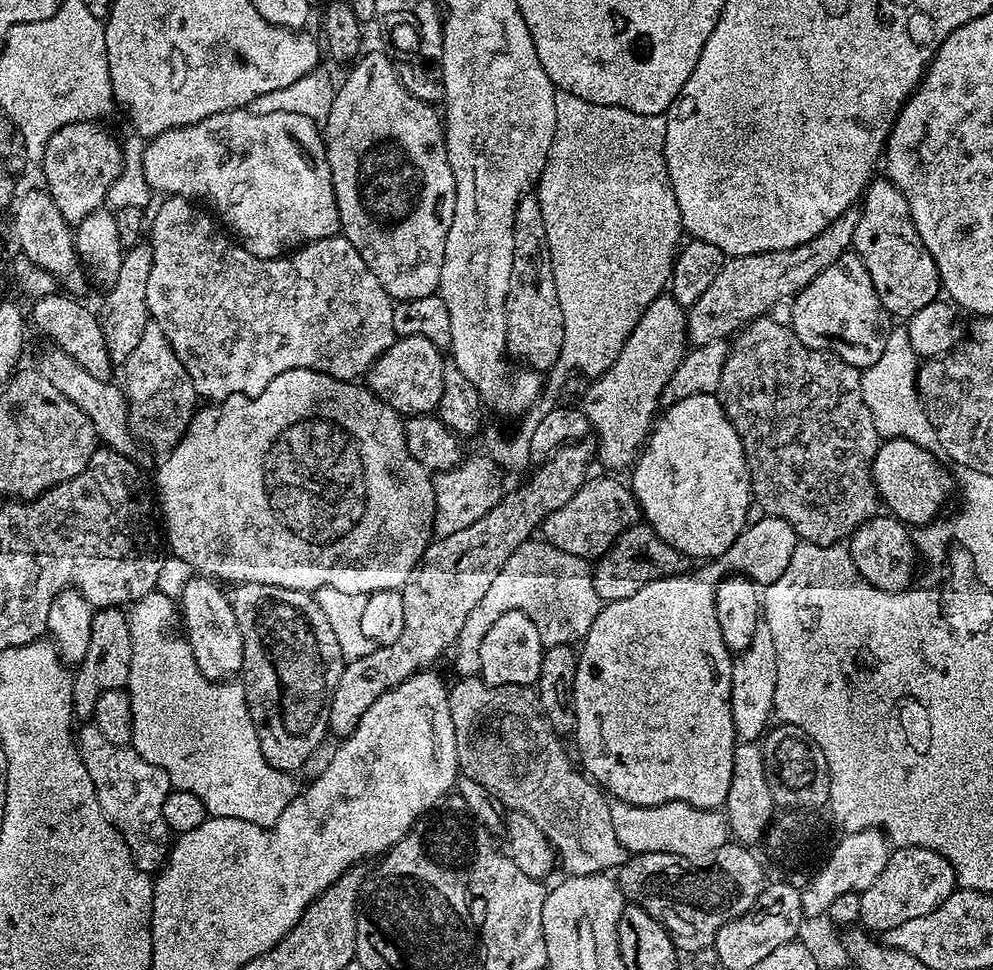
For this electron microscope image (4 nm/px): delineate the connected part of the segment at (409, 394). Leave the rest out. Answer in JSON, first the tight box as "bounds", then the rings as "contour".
{"bounds":[366,336,445,417],"contour":[[[401,336],[393,342],[366,373],[366,387],[386,406],[399,412],[401,417],[432,414],[440,407],[445,357],[426,338]]]}

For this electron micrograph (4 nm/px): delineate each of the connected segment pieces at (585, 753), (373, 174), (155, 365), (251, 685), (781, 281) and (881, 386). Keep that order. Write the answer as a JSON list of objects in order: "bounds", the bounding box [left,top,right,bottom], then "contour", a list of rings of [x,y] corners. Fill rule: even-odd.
[{"bounds":[572,515,798,810],"contour":[[[764,515],[760,522],[745,528],[738,538],[720,556],[709,559],[700,569],[689,570],[682,576],[667,576],[661,580],[650,582],[638,590],[638,594],[630,594],[630,598],[610,600],[603,605],[589,633],[583,638],[578,648],[576,658],[576,680],[572,683],[574,693],[574,711],[576,713],[576,748],[580,751],[579,763],[583,771],[609,797],[615,798],[622,804],[633,804],[639,808],[653,808],[677,800],[695,808],[705,810],[720,810],[724,807],[724,799],[730,790],[730,774],[734,770],[734,749],[738,743],[734,730],[733,718],[730,714],[730,678],[732,677],[733,653],[729,652],[726,642],[722,642],[716,617],[716,587],[725,576],[739,574],[760,586],[767,586],[782,578],[782,570],[790,566],[790,558],[794,554],[798,537],[794,525],[777,516]]]},{"bounds":[326,51,454,301],"contour":[[[365,51],[347,70],[348,77],[344,85],[337,87],[336,97],[333,100],[333,109],[330,110],[329,120],[326,125],[326,147],[328,161],[330,162],[330,174],[334,186],[334,198],[340,215],[340,232],[358,250],[362,262],[366,262],[368,269],[382,282],[386,294],[393,301],[413,300],[414,298],[426,298],[437,295],[442,278],[442,262],[446,254],[446,234],[450,234],[450,222],[454,218],[454,174],[450,170],[450,162],[446,154],[446,142],[444,141],[444,126],[442,116],[433,105],[414,98],[402,86],[402,82],[396,73],[395,63],[390,59],[389,53]]]},{"bounds":[122,323,198,454],"contour":[[[149,323],[142,330],[142,338],[138,341],[138,346],[126,358],[122,365],[124,380],[122,387],[124,396],[128,400],[128,431],[141,445],[153,448],[159,454],[167,454],[184,436],[184,432],[190,426],[192,415],[196,413],[198,407],[198,397],[194,390],[194,382],[186,374],[182,362],[174,354],[168,339],[157,324]]]},{"bounds":[230,582,345,774],"contour":[[[258,582],[239,585],[235,591],[236,593],[231,593],[230,599],[232,609],[234,610],[234,618],[238,618],[238,634],[242,634],[242,662],[244,663],[242,683],[244,686],[244,697],[248,703],[250,718],[254,722],[258,746],[270,766],[274,766],[280,772],[296,774],[296,771],[315,754],[316,747],[323,742],[324,736],[327,737],[329,735],[328,715],[330,714],[332,690],[338,682],[341,672],[344,671],[345,661],[340,655],[340,647],[334,638],[334,630],[330,630],[330,622],[326,622],[326,614],[322,614],[322,610],[317,606],[315,595],[299,592],[298,590],[290,590],[289,588],[266,586]]]},{"bounds":[687,208,860,346],"contour":[[[847,208],[838,219],[832,220],[818,238],[791,250],[774,250],[762,254],[746,254],[725,259],[718,278],[702,293],[702,298],[687,309],[688,344],[706,346],[706,342],[718,342],[735,337],[746,324],[769,315],[775,304],[787,301],[801,292],[826,266],[838,262],[844,252],[852,248],[854,230],[858,230],[860,208]]]},{"bounds":[860,327,936,449],"contour":[[[893,327],[888,334],[888,341],[882,350],[882,358],[874,362],[874,366],[863,369],[860,381],[862,394],[870,414],[874,418],[874,426],[882,438],[899,438],[914,442],[922,448],[931,449],[936,444],[936,431],[930,418],[924,413],[924,406],[920,402],[918,391],[918,357],[913,348],[908,344],[908,334],[903,327]]]}]

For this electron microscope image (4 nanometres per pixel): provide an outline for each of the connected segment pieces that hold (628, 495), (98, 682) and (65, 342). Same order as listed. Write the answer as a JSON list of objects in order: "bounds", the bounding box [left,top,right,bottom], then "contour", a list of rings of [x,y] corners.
[{"bounds":[542,475,641,562],"contour":[[[593,475],[585,480],[578,494],[574,494],[574,498],[566,502],[566,506],[558,506],[558,510],[554,510],[544,519],[542,539],[546,543],[557,547],[558,550],[566,551],[567,554],[595,562],[612,549],[625,528],[641,519],[640,505],[632,495],[631,487],[627,483],[619,484],[612,477],[615,475],[604,475],[608,476]]]},{"bounds":[72,608,132,717],"contour":[[[102,608],[93,611],[90,626],[90,646],[86,646],[86,658],[75,665],[72,677],[72,711],[77,717],[91,717],[98,706],[98,698],[108,690],[123,689],[128,683],[132,661],[132,639],[128,616],[120,608]]]},{"bounds":[30,294,114,380],"contour":[[[53,294],[50,296],[37,296],[34,303],[36,304],[30,308],[30,320],[36,323],[36,328],[44,336],[49,336],[49,341],[55,342],[66,355],[69,355],[74,362],[86,370],[86,374],[90,374],[99,380],[108,380],[111,377],[111,372],[114,371],[114,365],[106,350],[106,340],[102,338],[102,330],[100,329],[100,322],[95,311],[92,312],[84,304],[79,304],[79,299],[73,298],[68,294]]]}]

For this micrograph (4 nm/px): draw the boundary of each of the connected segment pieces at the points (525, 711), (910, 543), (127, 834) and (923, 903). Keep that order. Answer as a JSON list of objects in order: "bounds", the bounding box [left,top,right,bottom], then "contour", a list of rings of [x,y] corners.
[{"bounds":[448,678,626,876],"contour":[[[460,678],[456,682],[449,687],[448,705],[454,722],[456,763],[462,775],[478,782],[505,809],[531,818],[552,844],[559,867],[564,867],[568,876],[594,876],[619,868],[626,853],[614,834],[609,801],[574,760],[572,765],[567,750],[560,745],[561,739],[544,719],[535,691],[531,687],[490,686],[479,678]]]},{"bounds":[846,514,918,592],"contour":[[[877,514],[862,522],[848,537],[846,547],[858,574],[883,592],[901,592],[917,575],[918,553],[913,533],[891,514]]]},{"bounds":[78,723,174,874],"contour":[[[95,723],[85,724],[88,725],[78,732],[78,747],[82,762],[86,766],[86,774],[90,774],[90,782],[94,782],[98,806],[102,806],[102,814],[106,814],[118,834],[122,834],[138,870],[149,874],[159,873],[168,859],[170,845],[174,840],[173,833],[166,826],[166,818],[162,818],[162,802],[166,802],[170,791],[168,776],[162,768],[146,762],[146,758],[139,756],[132,747],[114,746],[114,742],[109,742],[102,735],[102,730],[96,728]]]},{"bounds":[859,848,957,934],"contour":[[[896,848],[889,855],[882,874],[865,892],[860,893],[861,914],[859,923],[869,933],[883,934],[910,922],[910,918],[922,918],[938,907],[957,887],[952,867],[940,854],[925,848]]]}]

